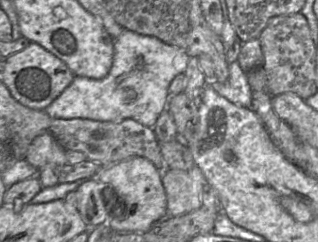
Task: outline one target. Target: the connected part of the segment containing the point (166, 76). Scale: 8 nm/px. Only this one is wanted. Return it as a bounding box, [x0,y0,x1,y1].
[43,29,190,128]

